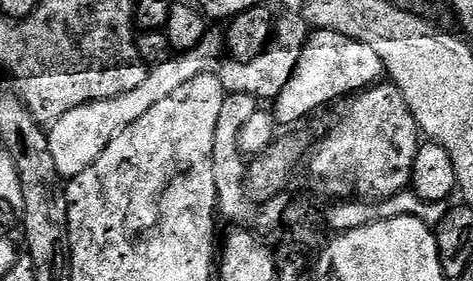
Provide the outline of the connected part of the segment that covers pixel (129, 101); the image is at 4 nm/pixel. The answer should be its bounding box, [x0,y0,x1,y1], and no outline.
[47,38,220,180]

